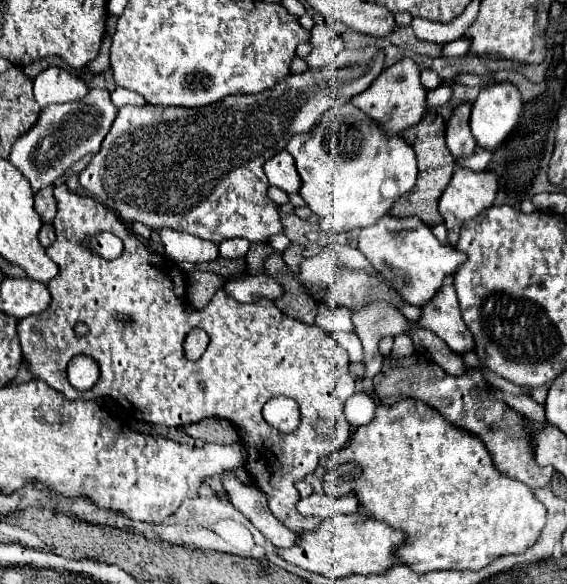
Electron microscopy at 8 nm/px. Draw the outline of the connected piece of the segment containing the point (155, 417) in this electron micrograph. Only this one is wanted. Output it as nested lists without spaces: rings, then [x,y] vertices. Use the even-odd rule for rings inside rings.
[[[55,185],[55,201],[57,201],[57,217],[55,217],[55,243],[47,249],[47,255],[59,265],[59,275],[47,283],[49,291],[53,293],[53,301],[47,311],[39,315],[29,315],[19,321],[17,331],[21,339],[21,347],[25,353],[25,361],[31,365],[31,371],[49,383],[53,389],[65,393],[69,399],[97,399],[103,395],[109,395],[127,413],[139,421],[149,421],[155,425],[167,425],[167,427],[183,427],[197,423],[207,417],[219,417],[235,423],[241,433],[245,431],[245,445],[247,449],[257,449],[259,453],[267,455],[283,455],[283,461],[295,461],[297,463],[297,475],[255,475],[257,487],[267,495],[269,509],[273,515],[287,525],[291,531],[301,533],[315,529],[321,519],[319,517],[303,517],[297,511],[299,503],[299,491],[295,489],[295,481],[303,479],[305,475],[313,473],[319,465],[321,455],[329,455],[333,451],[339,451],[345,447],[351,435],[351,425],[347,423],[343,415],[345,401],[355,393],[355,377],[349,371],[349,353],[337,343],[337,339],[317,325],[305,325],[297,319],[291,319],[283,315],[275,303],[271,301],[259,301],[255,305],[241,305],[233,297],[229,297],[225,291],[217,291],[211,299],[211,303],[205,309],[194,310],[193,313],[185,313],[185,275],[177,267],[175,261],[159,253],[151,253],[145,249],[145,245],[127,231],[127,227],[117,219],[117,215],[109,209],[105,209],[101,203],[97,203],[91,197],[79,197],[67,189],[67,185]],[[99,233],[113,233],[117,235],[125,249],[123,255],[107,261],[95,251],[91,251],[85,245],[85,235],[99,235]],[[123,317],[129,319],[129,323],[123,323]],[[77,321],[87,323],[89,335],[79,339],[75,337],[73,325]],[[201,327],[207,331],[211,343],[203,357],[199,361],[189,361],[183,353],[183,339],[193,329]],[[73,355],[89,355],[99,363],[101,377],[97,385],[91,391],[77,391],[67,381],[67,363]],[[285,395],[297,401],[301,411],[301,423],[297,431],[283,435],[275,431],[265,419],[263,419],[263,405],[277,397]],[[319,419],[335,419],[335,431],[331,437],[319,435],[315,429],[315,421]]]

